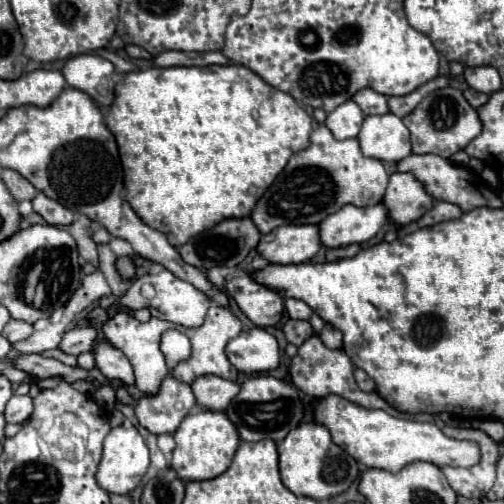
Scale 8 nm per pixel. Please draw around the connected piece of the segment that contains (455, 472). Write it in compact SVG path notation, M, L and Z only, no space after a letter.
M445 427L443 429L449 437L455 439L469 439L479 443L481 447L481 463L469 469L463 467L443 467L443 475L447 477L449 485L459 493L469 499L475 497L485 497L487 491L495 483L495 463L499 459L497 453L497 441L491 439L487 433L481 429L457 429L457 427Z

